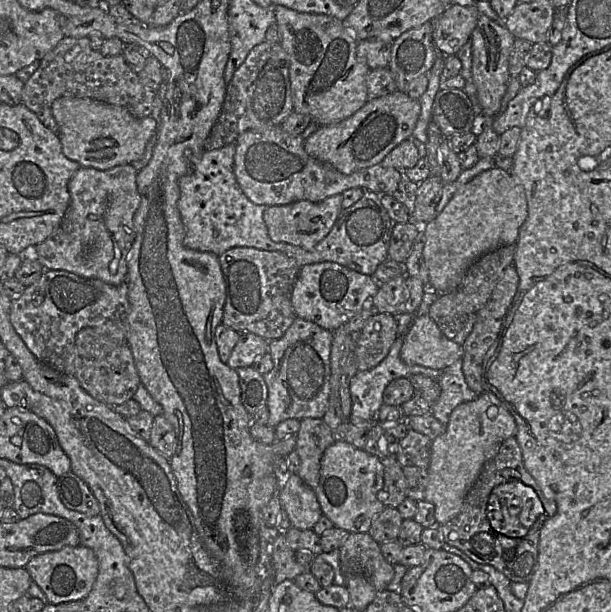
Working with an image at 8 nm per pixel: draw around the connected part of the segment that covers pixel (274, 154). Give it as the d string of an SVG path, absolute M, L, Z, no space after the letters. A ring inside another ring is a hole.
M281 125L251 129L236 140L234 173L245 196L258 205L285 205L308 200L319 202L330 196L342 194L350 188L371 190L378 195L392 194L398 187L403 170L383 167L381 163L343 174L329 164L311 157L304 149L302 135L285 132Z

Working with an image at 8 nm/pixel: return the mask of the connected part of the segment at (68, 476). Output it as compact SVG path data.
M71 471L58 478L57 488L61 502L68 509L88 516L100 515L99 503L93 492L80 477Z

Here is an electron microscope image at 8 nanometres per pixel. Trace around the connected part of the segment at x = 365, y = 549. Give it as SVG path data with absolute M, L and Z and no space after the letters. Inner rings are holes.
M368 532L350 533L339 549L345 581L349 577L363 577L377 592L386 590L395 571L394 565L383 557L380 545Z

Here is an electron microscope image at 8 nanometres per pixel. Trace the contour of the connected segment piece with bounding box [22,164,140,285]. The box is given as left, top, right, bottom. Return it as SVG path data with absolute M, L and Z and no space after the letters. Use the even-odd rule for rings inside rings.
M130 164L106 171L80 167L69 180L70 202L60 226L42 243L28 246L22 258L36 257L44 270L65 270L111 285L126 282L128 252L136 237L134 215L140 205L137 172Z

